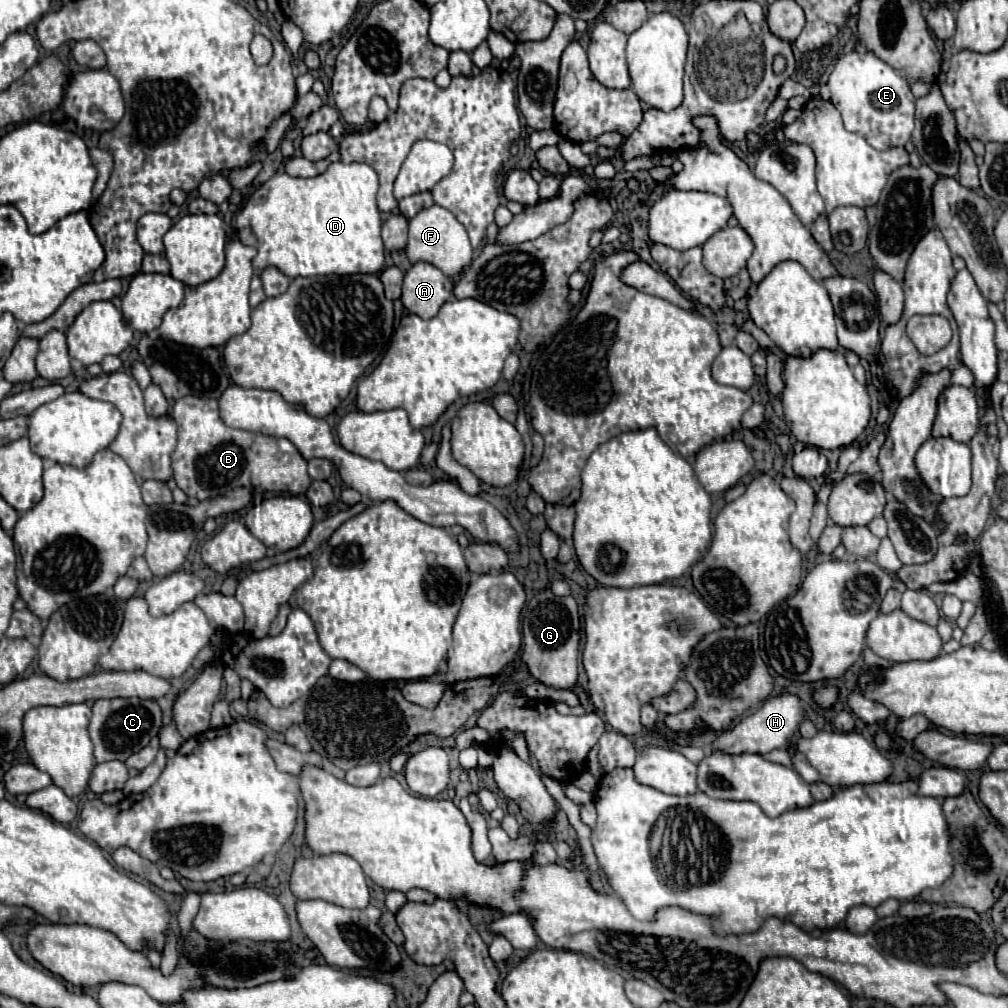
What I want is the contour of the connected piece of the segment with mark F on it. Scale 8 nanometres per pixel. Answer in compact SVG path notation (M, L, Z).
M430 206L426 210L420 210L410 220L406 256L410 262L430 262L432 266L438 266L446 276L456 276L466 266L470 266L470 262L474 258L474 250L470 246L466 228L446 208Z

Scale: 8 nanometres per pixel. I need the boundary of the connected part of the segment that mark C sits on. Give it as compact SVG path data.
M114 698L114 700L96 700L92 706L92 718L88 724L90 740L94 744L96 764L120 760L126 762L130 754L136 754L160 732L162 728L162 712L154 700L142 702L138 698Z

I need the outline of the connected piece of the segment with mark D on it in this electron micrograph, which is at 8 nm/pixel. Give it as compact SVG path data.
M332 162L324 174L314 176L314 178L292 178L288 174L274 174L268 182L264 182L246 202L246 206L240 210L240 214L236 216L236 230L238 230L238 238L244 244L250 244L258 250L258 254L252 260L252 266L256 270L264 270L268 266L278 268L282 274L286 274L288 278L298 278L298 276L320 276L320 274L378 274L384 268L384 244L380 238L380 212L376 208L376 192L378 192L378 174L372 166L366 164L344 164L344 162Z

